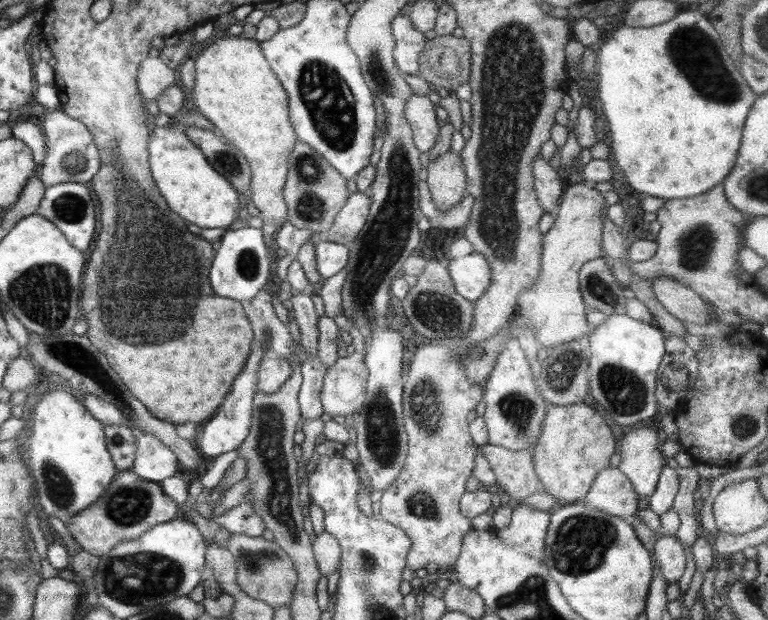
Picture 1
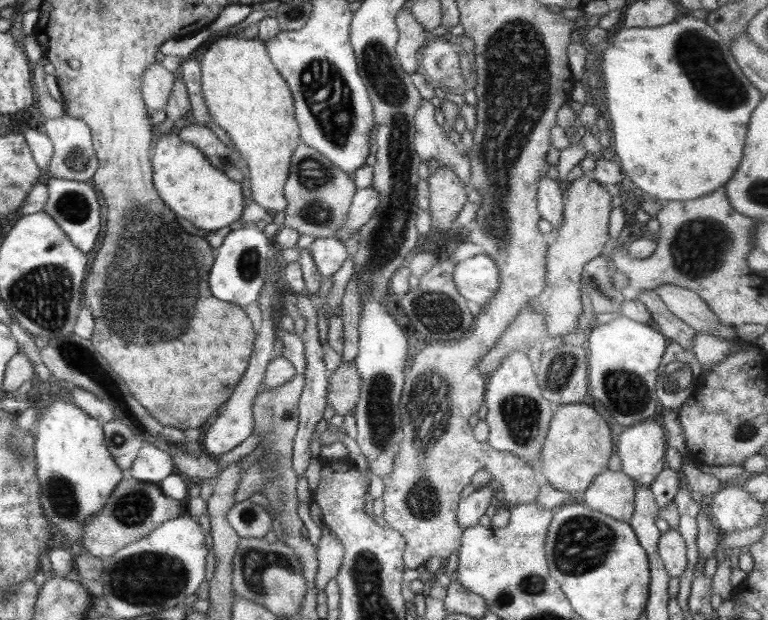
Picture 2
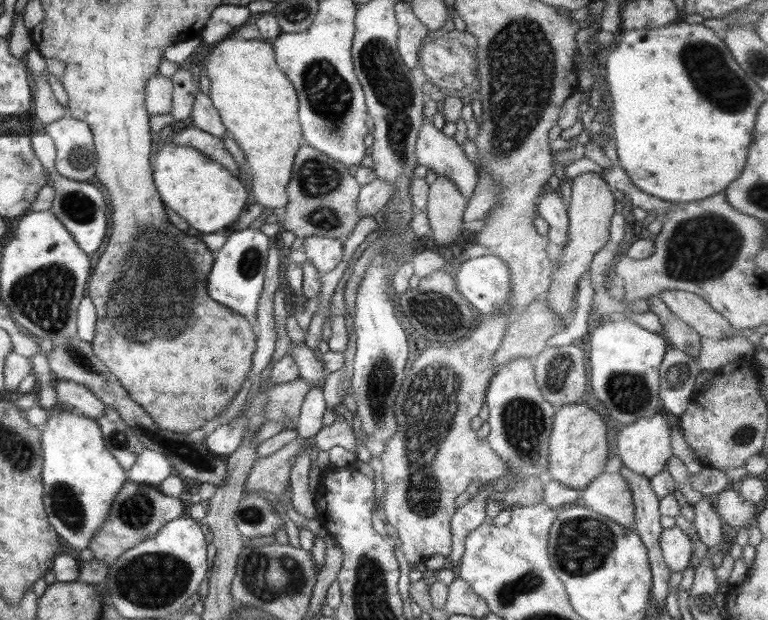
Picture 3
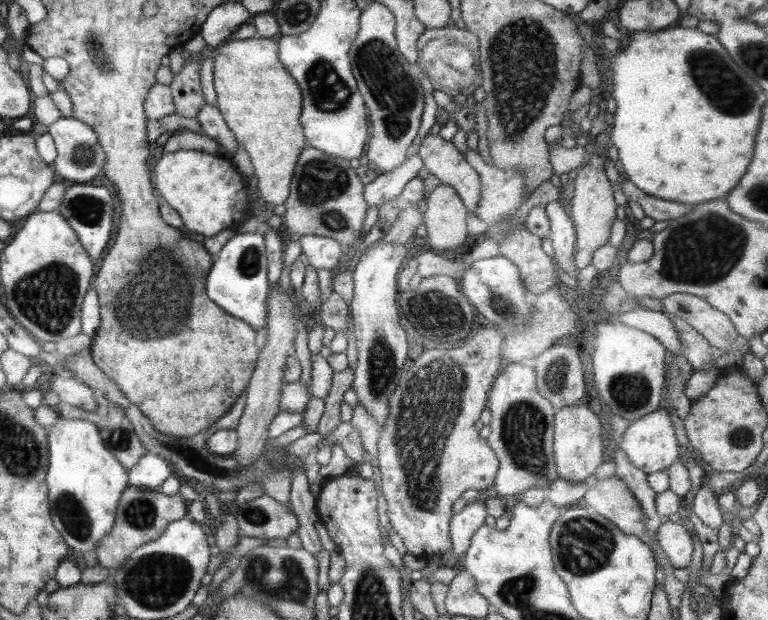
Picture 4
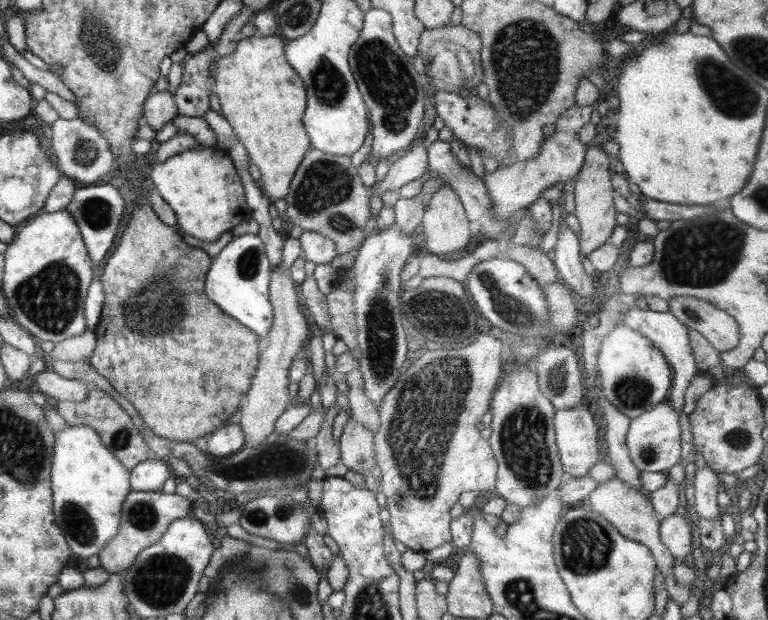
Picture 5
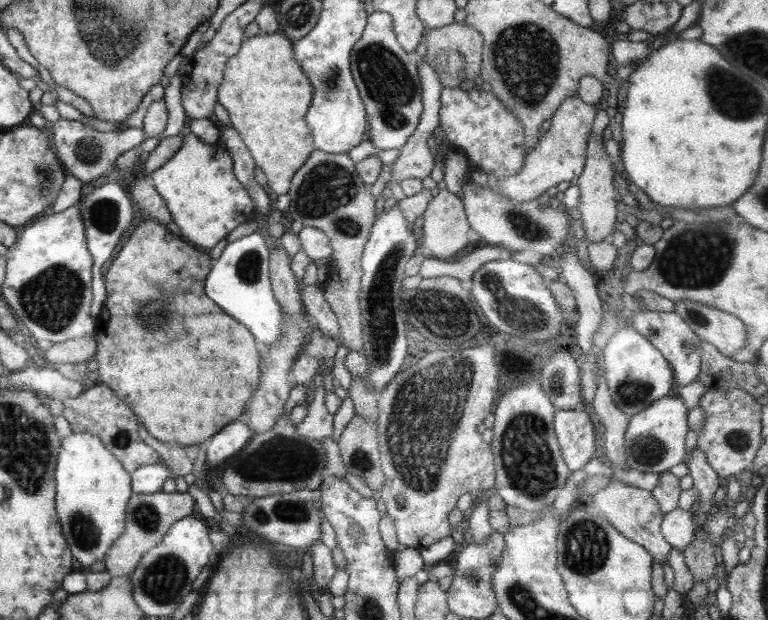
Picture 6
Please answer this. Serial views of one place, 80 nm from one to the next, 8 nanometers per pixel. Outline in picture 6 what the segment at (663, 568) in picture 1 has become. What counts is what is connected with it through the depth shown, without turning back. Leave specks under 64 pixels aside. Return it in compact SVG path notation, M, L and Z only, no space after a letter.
M676 507L672 512L663 515L661 531L672 548L683 550L690 545L695 537L695 524L690 510Z

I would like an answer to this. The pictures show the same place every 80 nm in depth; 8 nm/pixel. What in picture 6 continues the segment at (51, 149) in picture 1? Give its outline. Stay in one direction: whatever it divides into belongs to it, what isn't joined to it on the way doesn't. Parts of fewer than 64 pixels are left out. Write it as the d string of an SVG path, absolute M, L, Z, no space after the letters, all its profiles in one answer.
M64 118L54 122L51 131L50 135L53 136L55 152L60 164L68 175L74 176L84 184L102 175L110 174L118 156L146 140L142 128L128 127L123 131L103 132L91 125L76 120L64 120Z

